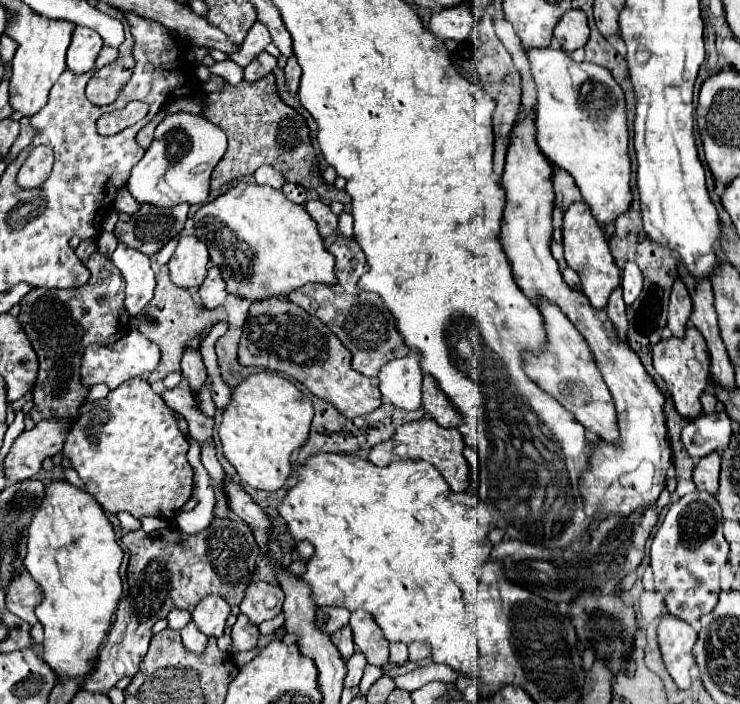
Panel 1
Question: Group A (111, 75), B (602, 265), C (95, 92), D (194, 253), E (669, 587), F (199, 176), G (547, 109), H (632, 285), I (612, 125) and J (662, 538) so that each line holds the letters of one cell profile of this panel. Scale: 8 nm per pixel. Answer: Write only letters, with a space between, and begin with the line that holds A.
A C
B
D
E J
F
G I
H

